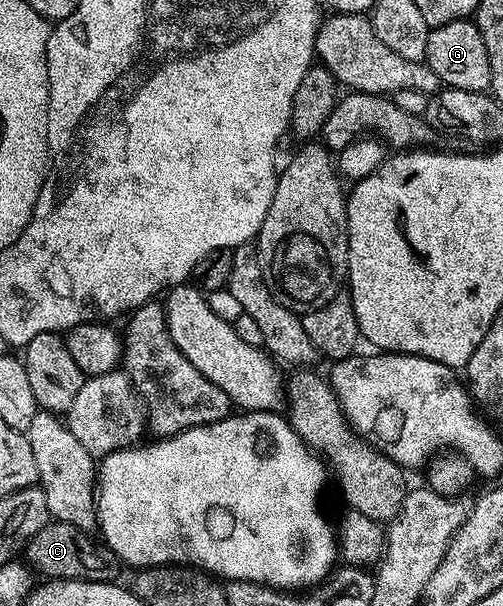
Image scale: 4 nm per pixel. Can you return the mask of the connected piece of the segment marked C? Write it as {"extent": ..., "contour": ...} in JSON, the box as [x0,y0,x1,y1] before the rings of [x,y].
{"extent":[25,522,121,582],"contour":[[[48,522],[36,536],[27,543],[25,560],[36,573],[52,580],[84,580],[85,582],[118,581],[121,561],[119,555],[94,535],[68,524]]]}

